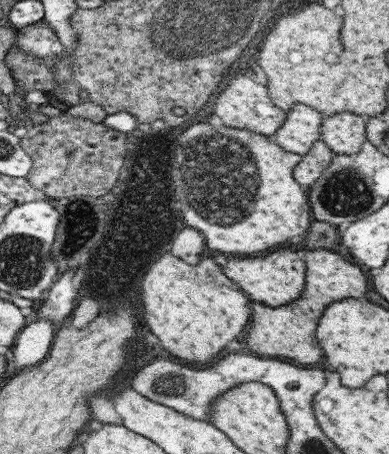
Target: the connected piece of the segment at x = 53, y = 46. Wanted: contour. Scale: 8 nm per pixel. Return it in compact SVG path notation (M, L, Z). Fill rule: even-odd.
M45 19L18 31L16 44L24 52L29 52L38 58L53 58L58 57L64 51L57 40L56 33Z

